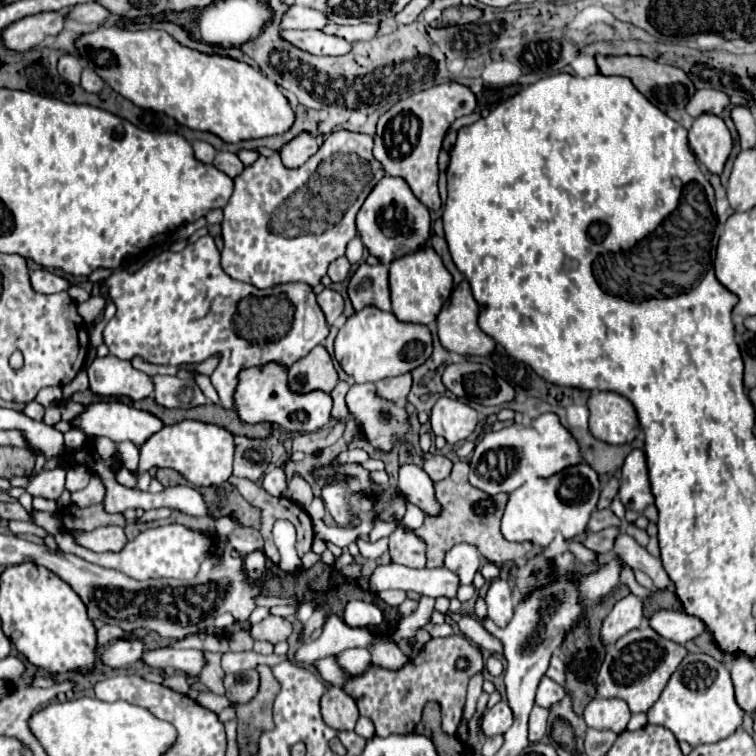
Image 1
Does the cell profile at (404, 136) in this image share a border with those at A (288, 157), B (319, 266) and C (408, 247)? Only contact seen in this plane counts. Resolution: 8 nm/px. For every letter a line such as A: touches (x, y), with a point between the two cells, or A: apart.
A: apart
B: touches (376, 158)
C: touches (411, 191)

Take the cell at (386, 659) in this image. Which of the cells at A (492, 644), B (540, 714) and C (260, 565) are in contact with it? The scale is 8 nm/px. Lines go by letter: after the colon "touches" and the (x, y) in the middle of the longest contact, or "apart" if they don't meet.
A: apart
B: apart
C: apart

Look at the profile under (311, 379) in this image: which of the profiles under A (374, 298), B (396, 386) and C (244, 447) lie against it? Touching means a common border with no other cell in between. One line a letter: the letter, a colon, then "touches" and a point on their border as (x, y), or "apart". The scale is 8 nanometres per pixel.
A: apart
B: apart
C: apart

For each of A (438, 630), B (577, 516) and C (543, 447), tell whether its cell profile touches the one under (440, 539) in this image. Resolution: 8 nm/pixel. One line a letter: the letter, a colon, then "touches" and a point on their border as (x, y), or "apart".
A: apart
B: touches (501, 531)
C: touches (480, 488)

